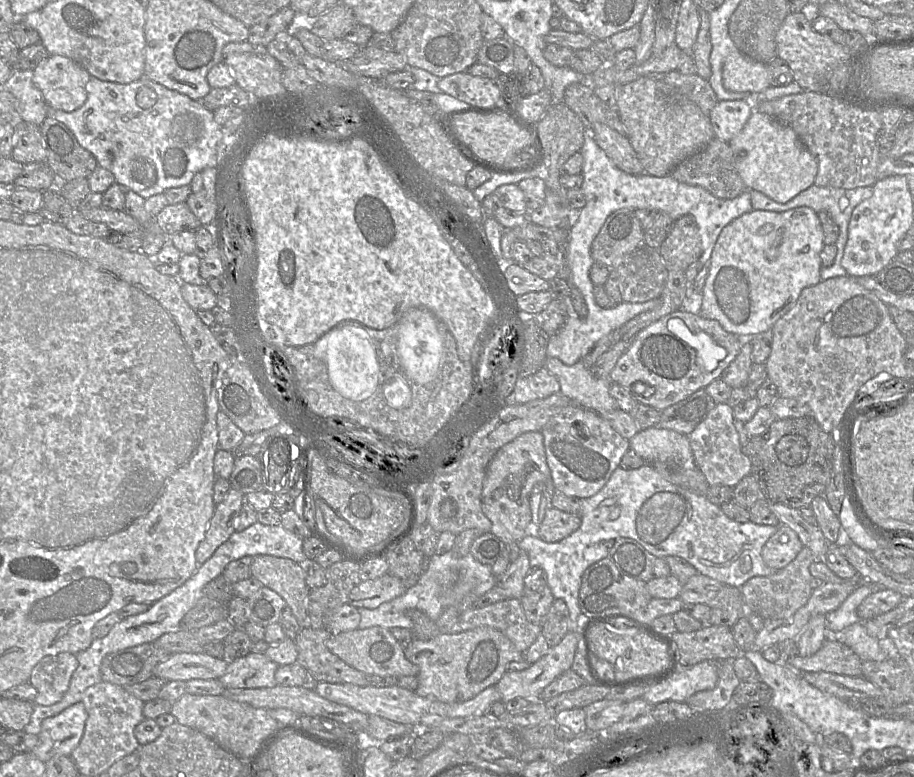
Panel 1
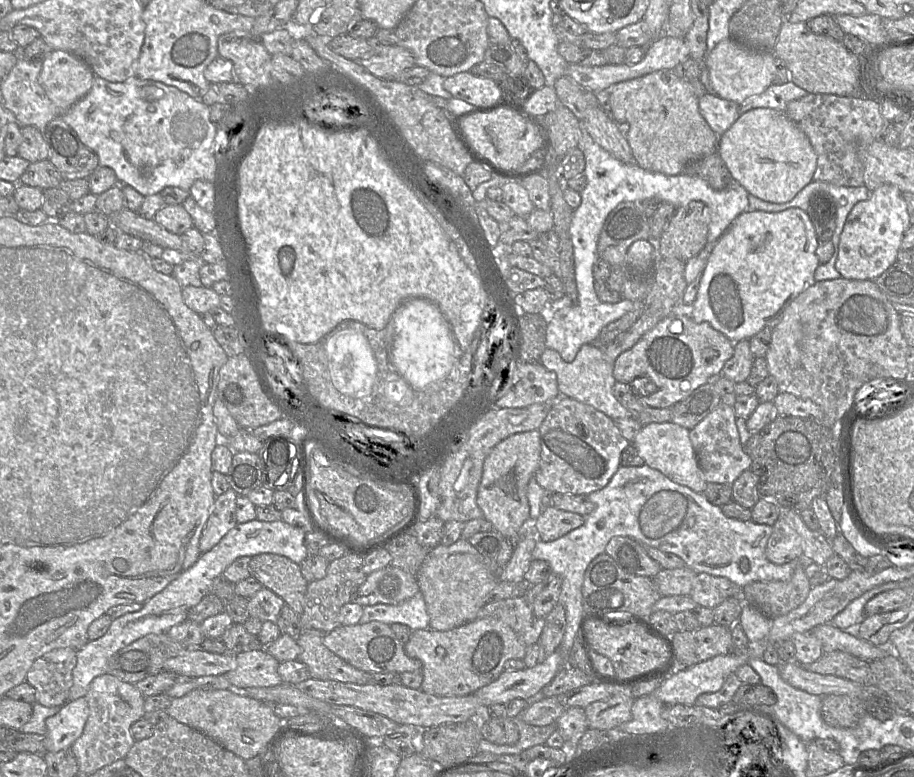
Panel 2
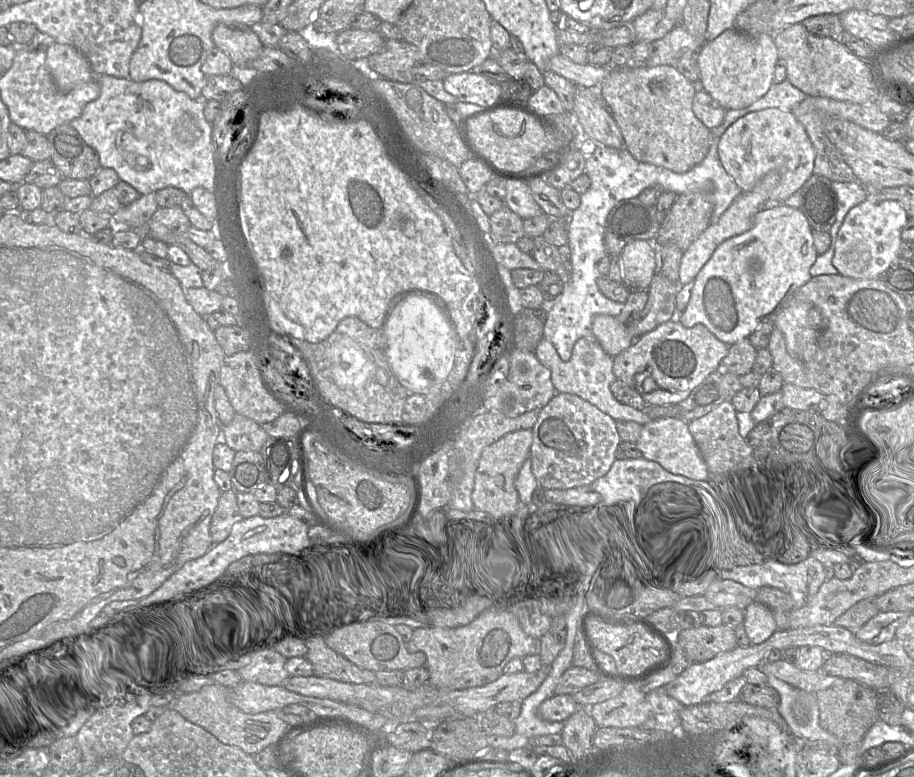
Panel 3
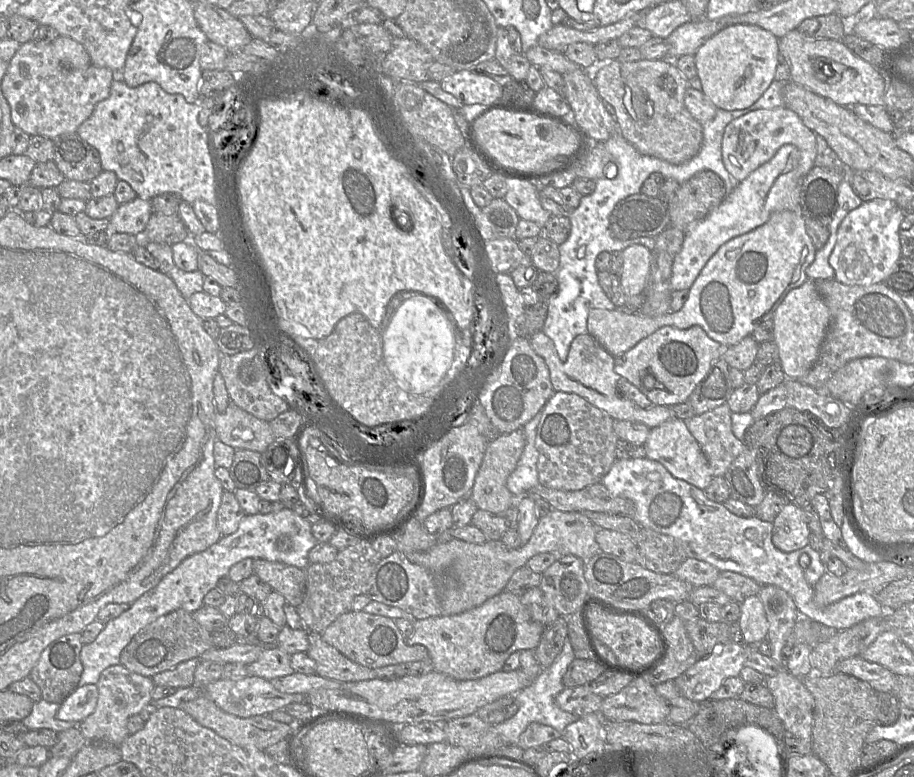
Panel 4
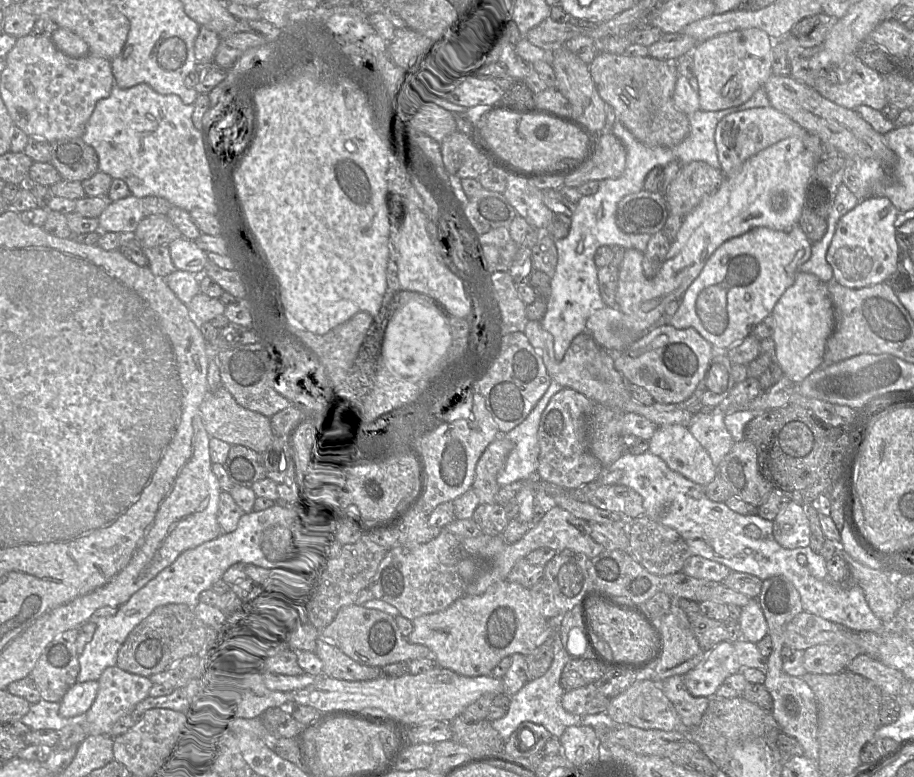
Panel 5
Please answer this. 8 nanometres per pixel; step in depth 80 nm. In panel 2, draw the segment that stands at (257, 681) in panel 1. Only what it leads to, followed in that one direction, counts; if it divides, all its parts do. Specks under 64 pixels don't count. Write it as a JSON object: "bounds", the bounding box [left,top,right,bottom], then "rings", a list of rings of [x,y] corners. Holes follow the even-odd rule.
{"bounds":[226,649,283,690],"rings":[[[266,649],[248,650],[236,655],[236,665],[226,677],[235,690],[273,687],[283,683],[278,674],[279,664]]]}

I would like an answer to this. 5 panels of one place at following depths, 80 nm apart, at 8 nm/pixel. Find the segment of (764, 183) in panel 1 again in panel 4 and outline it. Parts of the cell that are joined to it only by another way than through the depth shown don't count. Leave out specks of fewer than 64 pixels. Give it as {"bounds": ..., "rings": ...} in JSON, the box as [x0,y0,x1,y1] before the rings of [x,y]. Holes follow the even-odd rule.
{"bounds":[722,107,815,183],"rings":[[[786,107],[751,111],[732,120],[726,126],[722,137],[722,160],[726,170],[739,183],[769,161],[785,144],[792,144],[798,148],[798,176],[804,178],[815,165],[815,133],[803,124],[795,112]]]}

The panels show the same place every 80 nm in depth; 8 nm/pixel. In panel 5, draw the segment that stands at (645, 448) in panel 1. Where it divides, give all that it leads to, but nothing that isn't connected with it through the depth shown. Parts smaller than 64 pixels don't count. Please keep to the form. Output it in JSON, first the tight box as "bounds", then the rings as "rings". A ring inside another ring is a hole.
{"bounds":[649,424,717,486],"rings":[[[679,424],[658,426],[649,440],[649,451],[660,457],[673,471],[702,486],[709,484],[717,475],[717,467],[687,426]]]}

